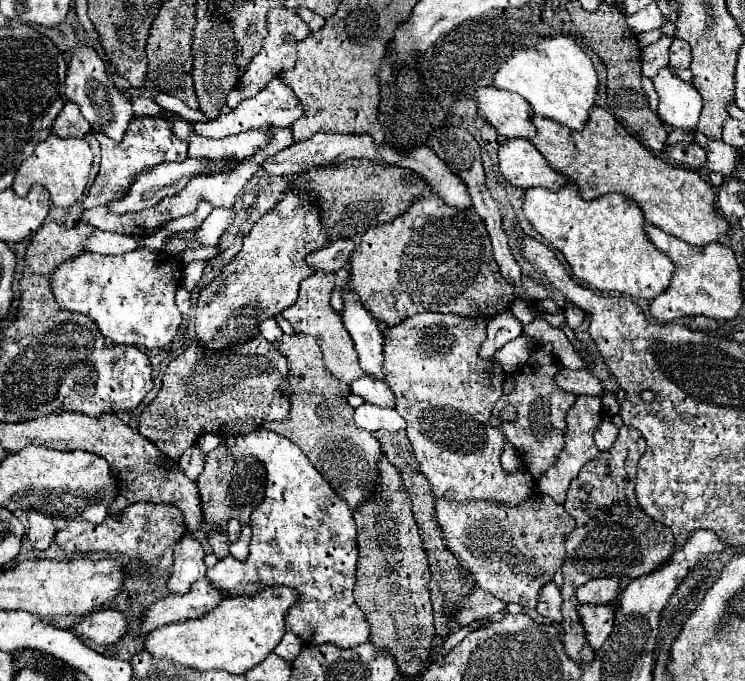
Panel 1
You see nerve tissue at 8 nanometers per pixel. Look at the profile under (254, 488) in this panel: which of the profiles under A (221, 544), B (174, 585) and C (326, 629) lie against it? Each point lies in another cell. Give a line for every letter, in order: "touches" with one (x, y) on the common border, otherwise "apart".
A: touches (206, 536)
B: touches (198, 542)
C: touches (263, 467)

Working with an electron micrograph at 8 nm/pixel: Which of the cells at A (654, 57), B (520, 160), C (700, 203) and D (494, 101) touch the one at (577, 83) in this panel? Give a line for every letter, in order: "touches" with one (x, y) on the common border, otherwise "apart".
A: apart
B: apart
C: touches (565, 124)
D: touches (518, 94)

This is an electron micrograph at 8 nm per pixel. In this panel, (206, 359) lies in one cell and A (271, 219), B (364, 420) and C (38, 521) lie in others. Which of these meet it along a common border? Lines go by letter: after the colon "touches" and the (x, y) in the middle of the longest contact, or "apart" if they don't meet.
A: touches (228, 347)
B: apart
C: apart

